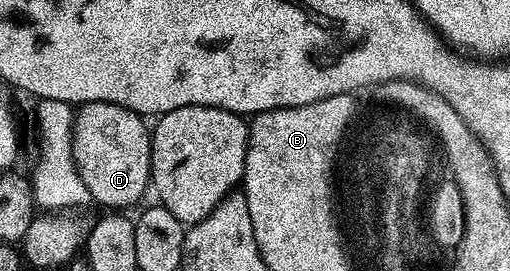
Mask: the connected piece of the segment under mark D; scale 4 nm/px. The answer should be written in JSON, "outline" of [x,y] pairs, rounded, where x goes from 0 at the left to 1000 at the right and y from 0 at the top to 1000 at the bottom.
{"outline":[[[169,376],[149,410],[147,439],[143,446],[143,572],[147,576],[147,598],[151,605],[151,631],[155,649],[163,664],[163,679],[171,694],[176,734],[184,749],[192,745],[198,760],[214,760],[216,779],[237,782],[247,768],[243,760],[261,760],[276,727],[282,723],[284,701],[294,697],[296,661],[292,653],[292,624],[296,620],[296,480],[288,461],[284,469],[286,439],[275,421],[267,421],[261,406],[241,399],[233,384],[210,384],[208,376]]]}

